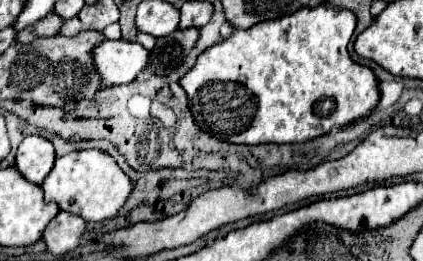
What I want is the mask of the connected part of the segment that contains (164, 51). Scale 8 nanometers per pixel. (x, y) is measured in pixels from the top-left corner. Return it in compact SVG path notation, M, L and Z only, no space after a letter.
M198 28L176 30L170 36L158 38L156 48L150 52L150 64L148 66L158 76L166 76L166 74L174 72L176 66L184 64L184 60L188 58L190 50L198 42L198 38L200 38L200 30Z

